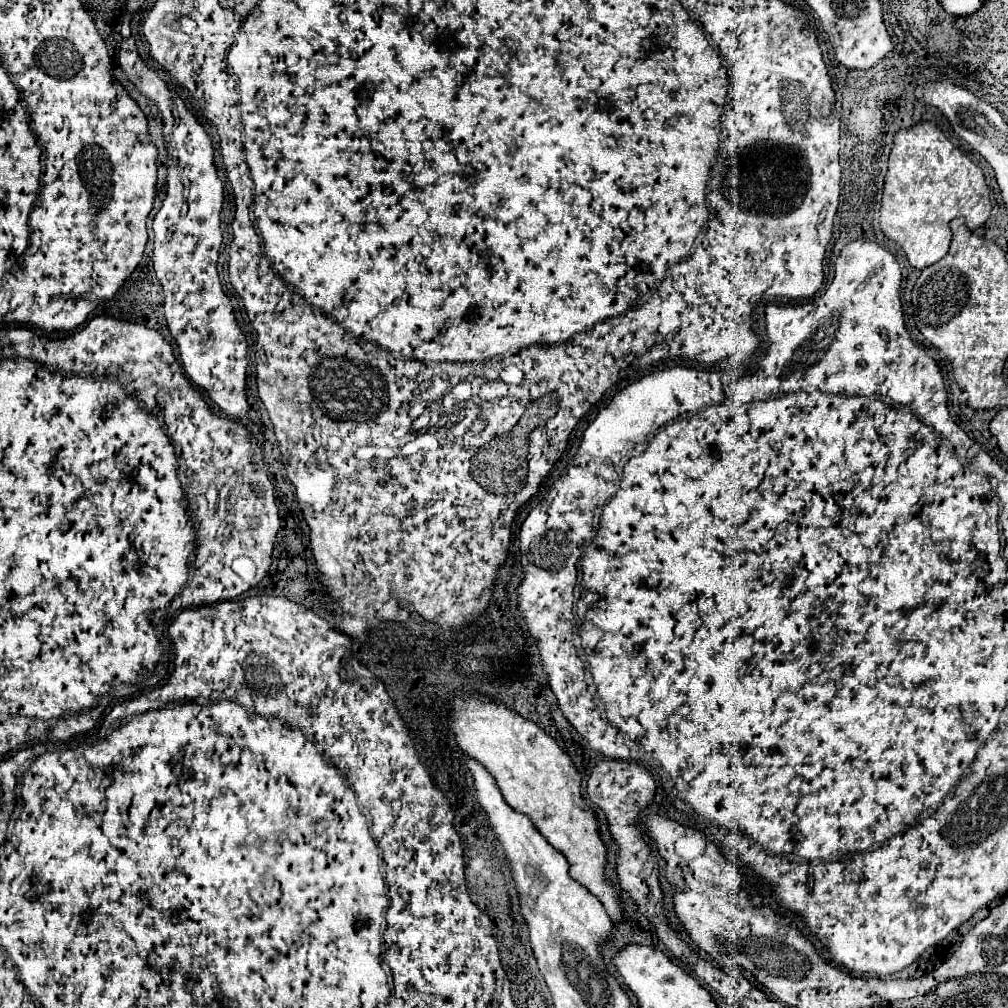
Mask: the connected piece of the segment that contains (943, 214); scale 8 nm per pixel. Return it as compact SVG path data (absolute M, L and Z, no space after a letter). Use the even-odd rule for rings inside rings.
M919 123L909 129L897 131L889 155L889 171L885 175L879 227L887 239L901 245L909 263L915 269L925 269L947 255L952 239L952 231L949 227L951 219L963 217L965 225L971 231L975 231L977 227L985 225L989 213L991 213L991 201L989 201L989 187L985 183L983 171L963 151L959 151L935 123Z

